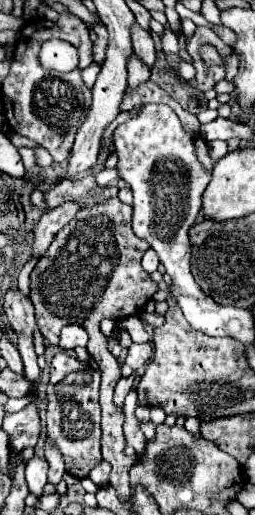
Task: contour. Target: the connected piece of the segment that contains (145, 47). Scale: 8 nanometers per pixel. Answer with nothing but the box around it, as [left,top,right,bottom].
[132,23,156,67]

